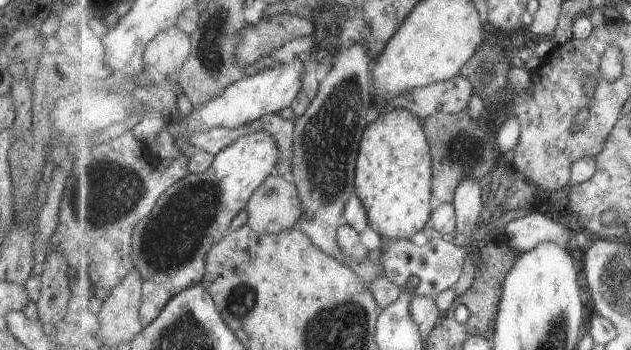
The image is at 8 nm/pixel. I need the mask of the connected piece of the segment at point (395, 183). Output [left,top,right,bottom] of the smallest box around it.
[355,108,435,239]

